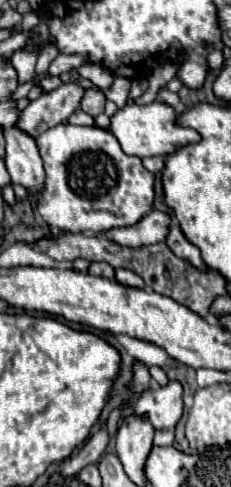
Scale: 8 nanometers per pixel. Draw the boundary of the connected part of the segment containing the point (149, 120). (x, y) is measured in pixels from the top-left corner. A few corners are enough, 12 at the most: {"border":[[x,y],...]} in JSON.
{"border":[[164,102],[128,104],[110,132],[126,154],[168,156],[200,142]]}

